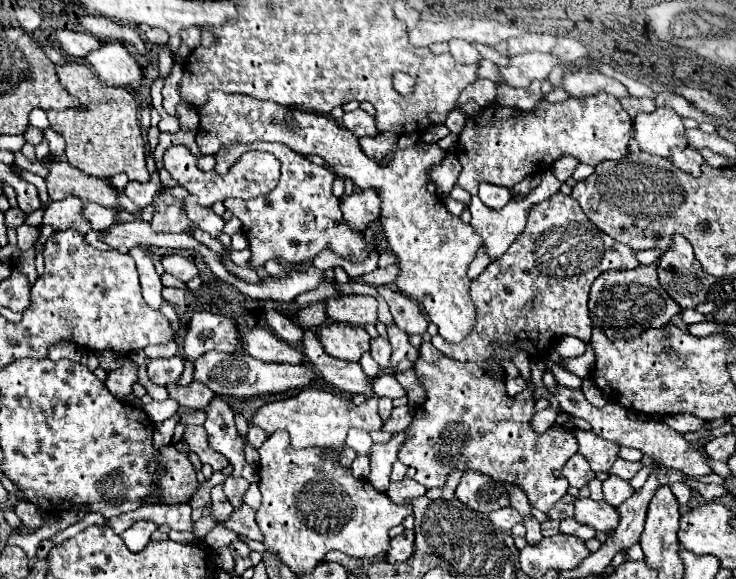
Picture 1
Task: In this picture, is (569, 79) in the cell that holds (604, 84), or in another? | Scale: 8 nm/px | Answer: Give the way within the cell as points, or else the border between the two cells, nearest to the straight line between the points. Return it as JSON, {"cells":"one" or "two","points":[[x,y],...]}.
{"cells":"one","points":[[586,86]]}

